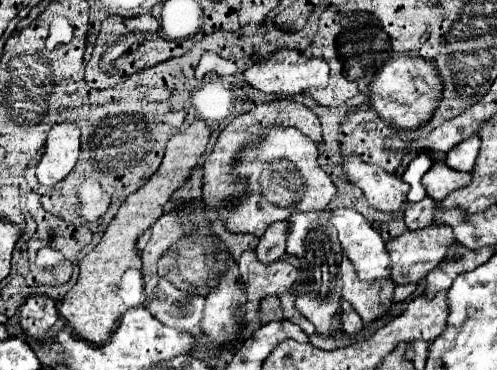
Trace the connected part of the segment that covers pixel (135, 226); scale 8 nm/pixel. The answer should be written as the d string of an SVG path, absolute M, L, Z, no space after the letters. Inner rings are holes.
M195 120L185 132L171 136L159 170L145 182L145 186L141 186L137 192L127 196L117 216L107 226L101 242L79 262L77 284L65 294L59 306L59 314L67 320L67 324L75 330L79 338L89 340L93 344L107 342L111 338L113 324L127 310L141 306L145 302L137 240L163 216L163 208L167 200L187 180L199 156L205 152L209 134L211 134L209 126L203 120Z

